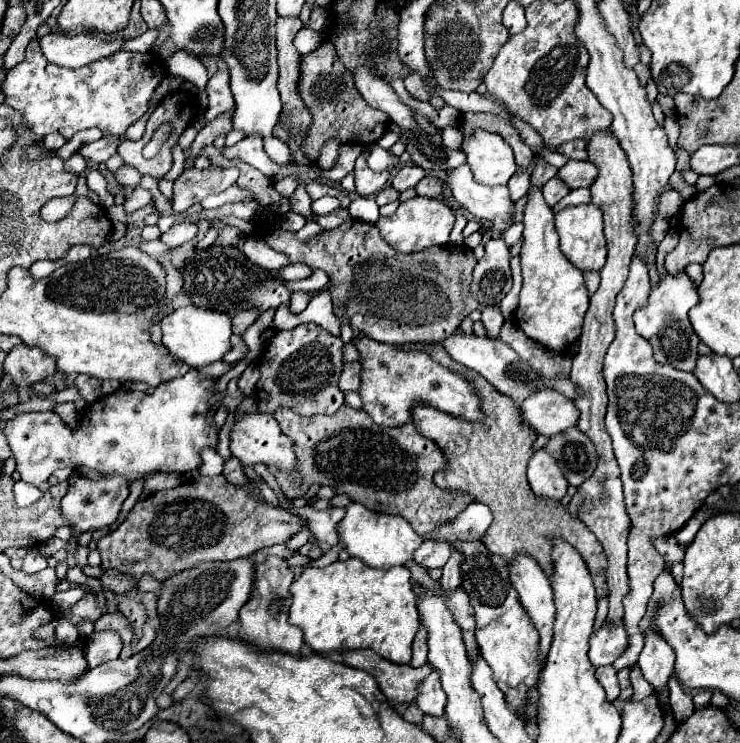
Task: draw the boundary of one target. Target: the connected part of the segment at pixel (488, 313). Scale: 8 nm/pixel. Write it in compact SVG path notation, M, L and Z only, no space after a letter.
M485 307L481 311L481 321L483 321L489 337L499 337L499 331L501 331L503 321L505 321L499 307Z

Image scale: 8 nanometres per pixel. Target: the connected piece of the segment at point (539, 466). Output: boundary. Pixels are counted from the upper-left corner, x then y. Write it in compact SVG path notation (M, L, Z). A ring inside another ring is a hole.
M541 449L535 451L535 455L529 459L527 481L533 493L539 499L547 499L547 501L561 501L569 487L557 461L547 453L543 453Z

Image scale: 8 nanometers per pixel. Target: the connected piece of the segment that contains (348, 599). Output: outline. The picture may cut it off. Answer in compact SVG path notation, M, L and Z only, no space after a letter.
M349 557L347 561L335 561L329 567L315 569L307 567L299 579L291 583L291 609L289 621L305 633L305 643L315 651L337 651L337 649L375 649L381 657L391 663L409 663L411 643L419 631L419 611L415 607L415 593L411 587L411 573L407 567L395 567L389 571L371 569L363 561Z

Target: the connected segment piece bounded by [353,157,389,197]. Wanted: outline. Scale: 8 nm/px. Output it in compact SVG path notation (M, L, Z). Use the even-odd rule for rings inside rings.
M357 157L355 161L355 185L357 185L357 193L361 197L367 197L367 195L375 195L379 193L379 189L385 187L387 179L389 179L389 171L381 171L381 173L375 173L367 167L365 159L363 157Z

